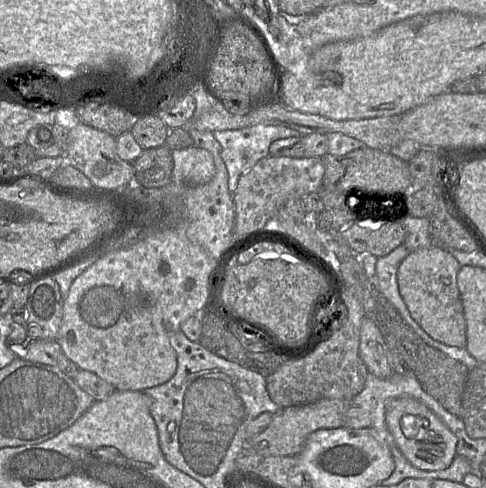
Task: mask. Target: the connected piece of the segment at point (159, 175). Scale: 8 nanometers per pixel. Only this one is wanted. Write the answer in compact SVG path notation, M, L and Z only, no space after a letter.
M164 146L143 150L133 162L134 184L144 188L159 188L172 181L172 151Z

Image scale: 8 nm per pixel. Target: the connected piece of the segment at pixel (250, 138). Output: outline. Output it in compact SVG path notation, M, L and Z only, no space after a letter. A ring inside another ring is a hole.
M265 124L213 133L221 145L221 156L228 171L228 188L231 194L235 192L240 176L260 159L270 155L272 142L302 136L298 131L285 126Z

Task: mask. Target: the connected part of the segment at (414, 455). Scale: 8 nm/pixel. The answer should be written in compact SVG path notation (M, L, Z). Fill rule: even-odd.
M410 397L388 399L385 418L397 447L413 466L437 471L451 465L456 456L458 438L425 404Z

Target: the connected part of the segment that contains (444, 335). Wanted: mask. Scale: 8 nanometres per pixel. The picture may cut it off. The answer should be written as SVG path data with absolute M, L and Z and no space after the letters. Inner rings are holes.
M430 246L411 251L406 256L398 268L397 281L412 318L431 338L447 346L466 348L466 320L457 287L460 268L449 250Z

